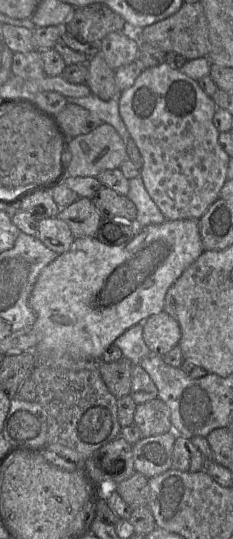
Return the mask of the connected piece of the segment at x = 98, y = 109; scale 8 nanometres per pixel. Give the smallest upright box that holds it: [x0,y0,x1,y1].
[67,94,130,144]

